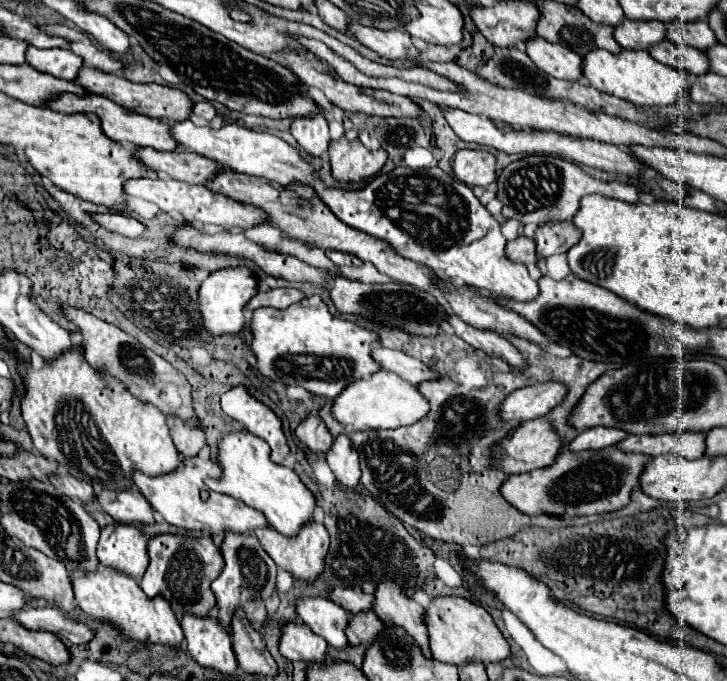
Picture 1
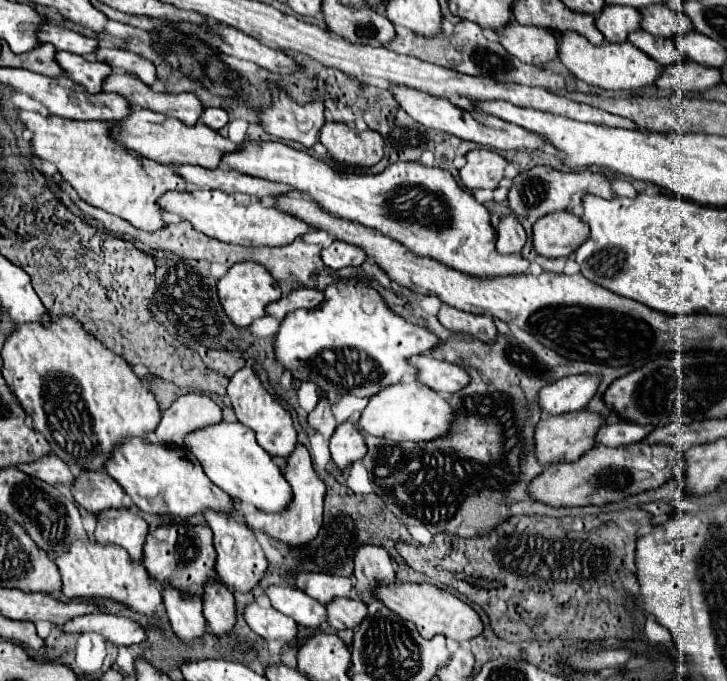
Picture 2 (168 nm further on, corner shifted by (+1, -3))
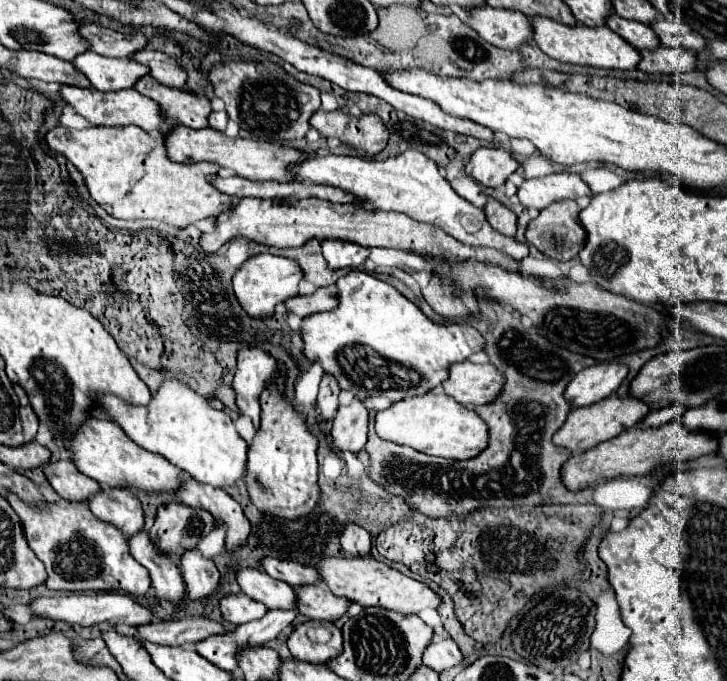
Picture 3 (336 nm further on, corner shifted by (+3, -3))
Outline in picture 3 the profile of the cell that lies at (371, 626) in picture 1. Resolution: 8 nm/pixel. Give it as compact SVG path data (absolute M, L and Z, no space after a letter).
M324 584L298 588L298 612L310 620L320 622L336 622L348 612L352 604L348 598L338 598L324 588Z

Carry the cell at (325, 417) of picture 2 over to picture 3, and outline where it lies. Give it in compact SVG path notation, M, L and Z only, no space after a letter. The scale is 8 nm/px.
M324 374L322 382L320 382L320 392L318 392L318 410L320 410L320 418L324 422L330 422L336 416L338 394L340 394L340 388L338 388L336 380L332 380L332 376Z

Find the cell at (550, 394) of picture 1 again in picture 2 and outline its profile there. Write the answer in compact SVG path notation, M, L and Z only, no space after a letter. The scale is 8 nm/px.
M582 374L582 376L566 376L546 388L540 390L540 406L546 416L576 412L588 406L592 396L596 394L602 376L598 374Z

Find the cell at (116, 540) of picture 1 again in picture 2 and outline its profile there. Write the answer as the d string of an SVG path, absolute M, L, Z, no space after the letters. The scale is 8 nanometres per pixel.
M116 508L98 514L94 538L102 544L120 544L134 560L140 560L146 534L148 524L140 514L132 512L130 508Z

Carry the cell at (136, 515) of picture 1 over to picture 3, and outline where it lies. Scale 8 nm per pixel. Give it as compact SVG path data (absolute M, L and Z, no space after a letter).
M58 460L54 464L48 464L44 466L44 474L48 476L52 488L64 498L64 500L70 500L70 502L80 502L80 504L86 504L90 496L102 492L102 486L84 476L76 464L72 464L72 460Z

